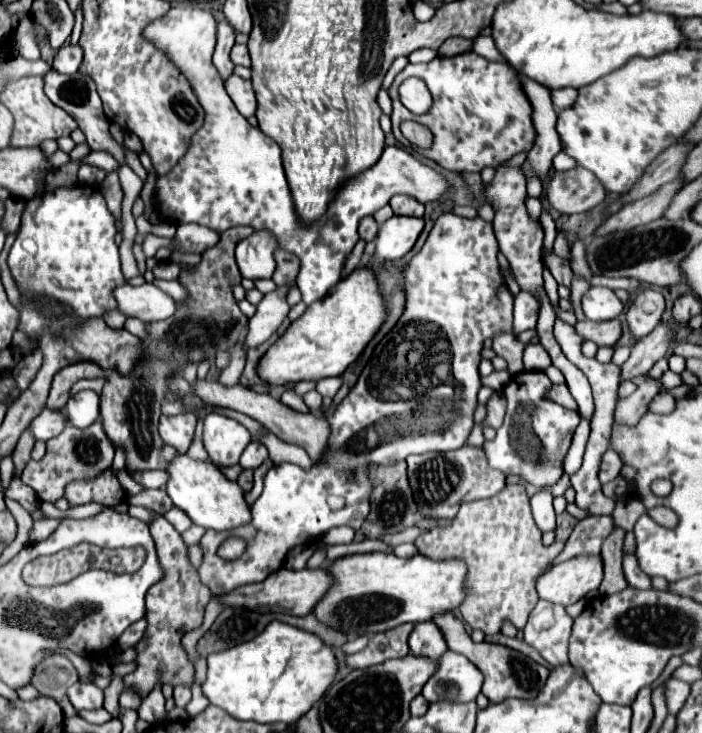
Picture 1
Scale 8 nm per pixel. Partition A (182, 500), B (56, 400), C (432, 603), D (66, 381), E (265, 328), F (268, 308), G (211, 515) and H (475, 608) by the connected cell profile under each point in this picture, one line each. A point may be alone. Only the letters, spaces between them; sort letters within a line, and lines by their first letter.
A G
B D
C
E F
H

